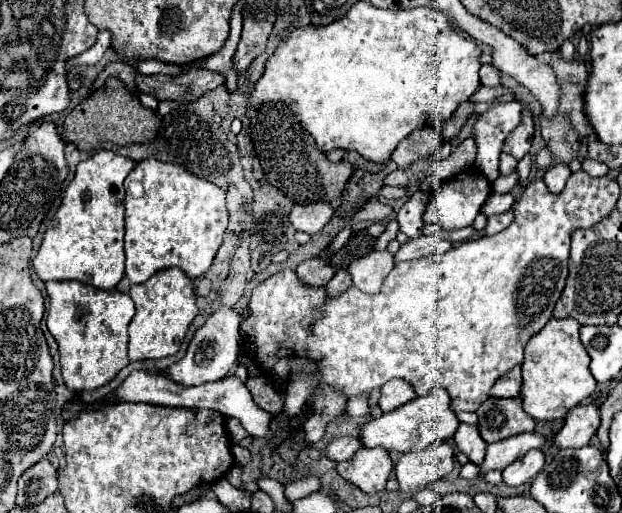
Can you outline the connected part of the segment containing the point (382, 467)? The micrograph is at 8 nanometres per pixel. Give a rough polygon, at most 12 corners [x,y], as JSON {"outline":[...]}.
{"outline":[[362,447],[338,473],[364,493],[382,493],[392,473],[386,449]]}

